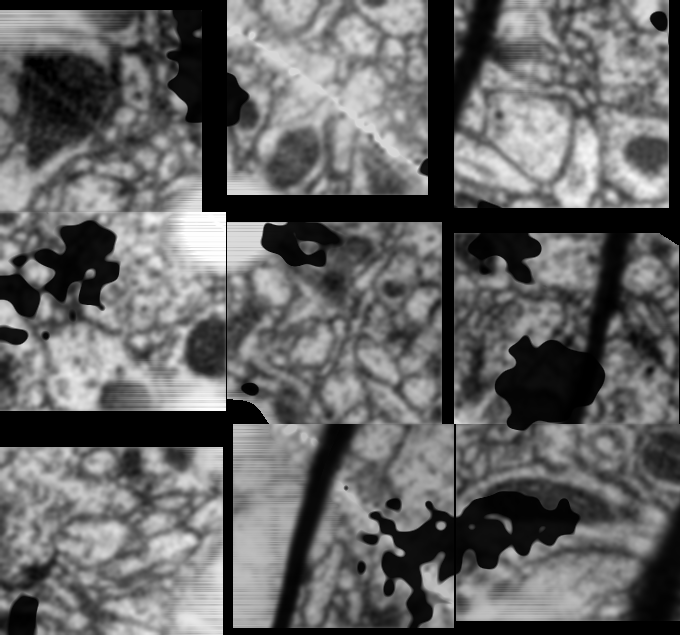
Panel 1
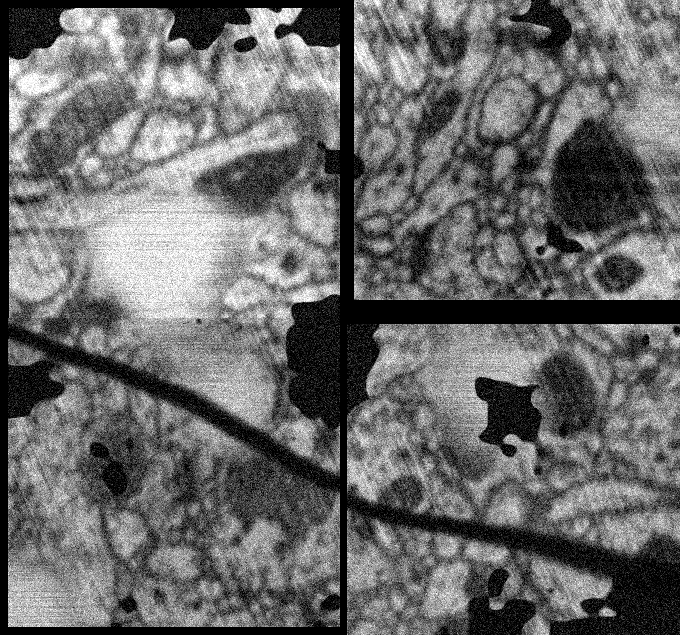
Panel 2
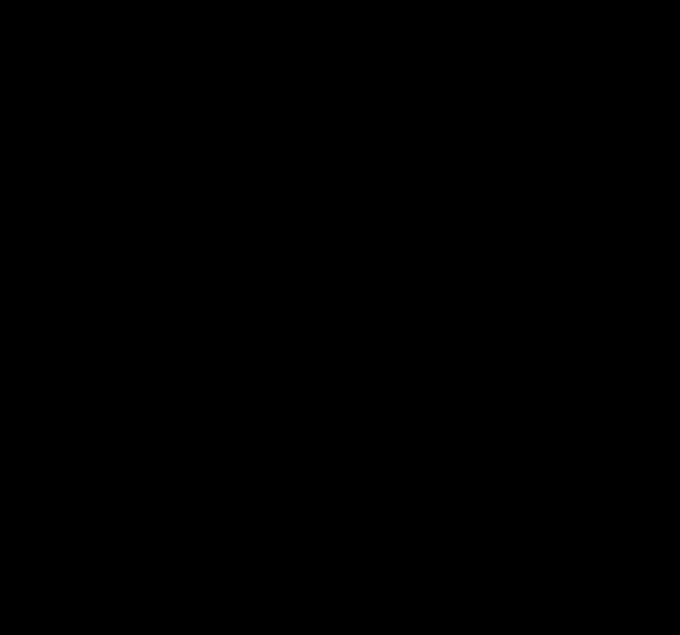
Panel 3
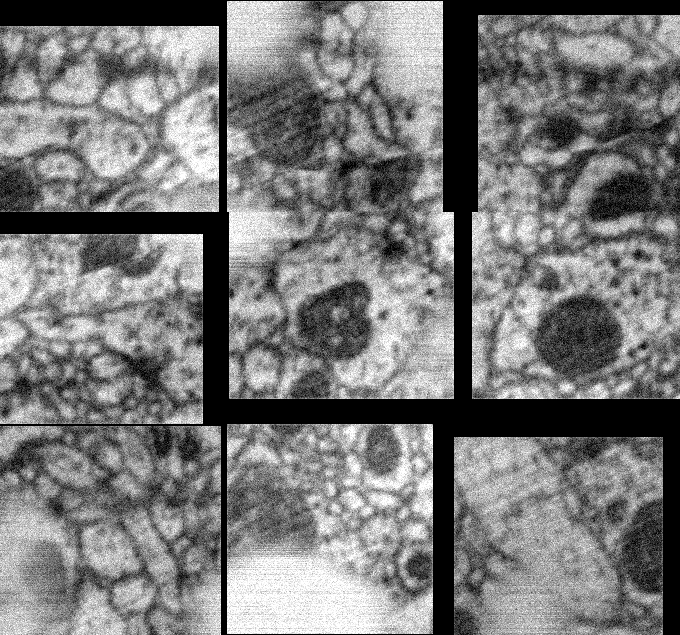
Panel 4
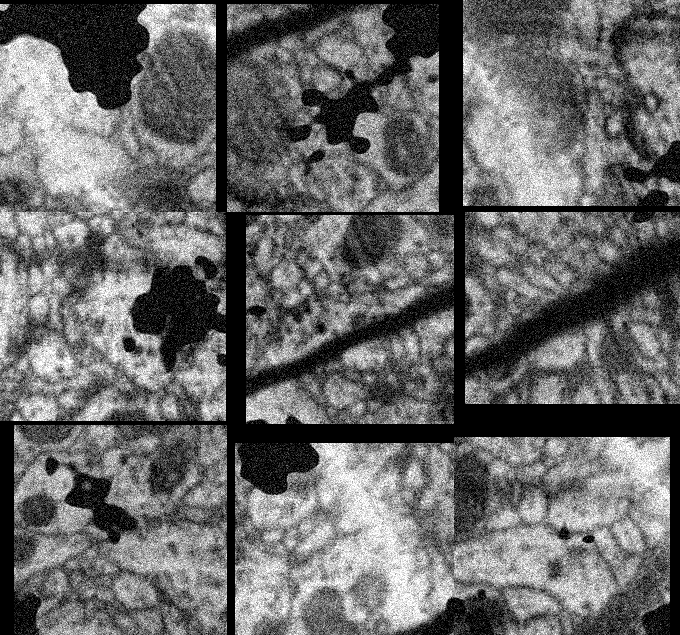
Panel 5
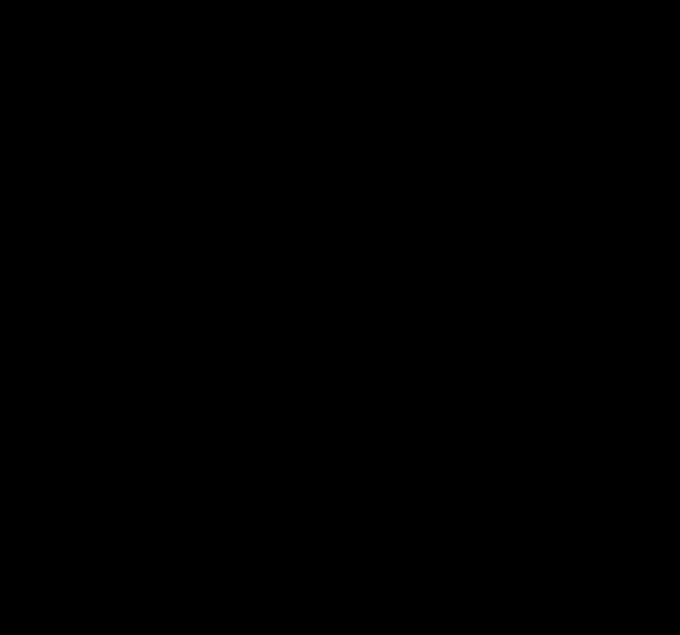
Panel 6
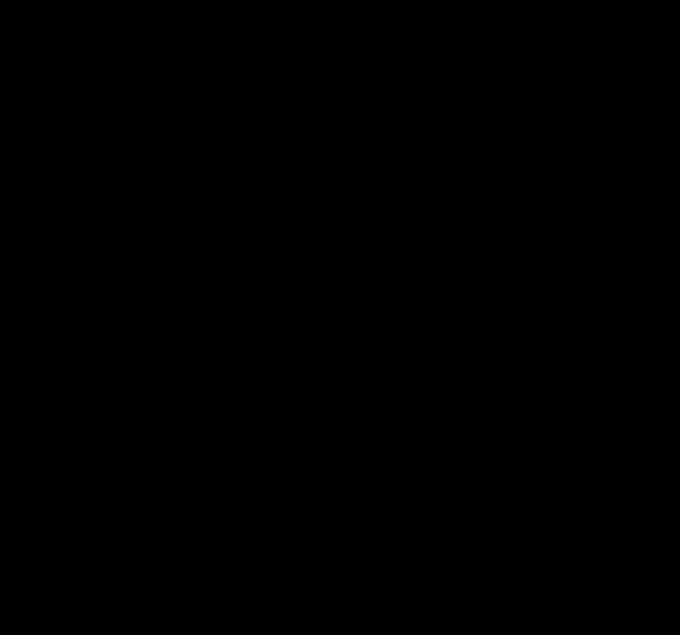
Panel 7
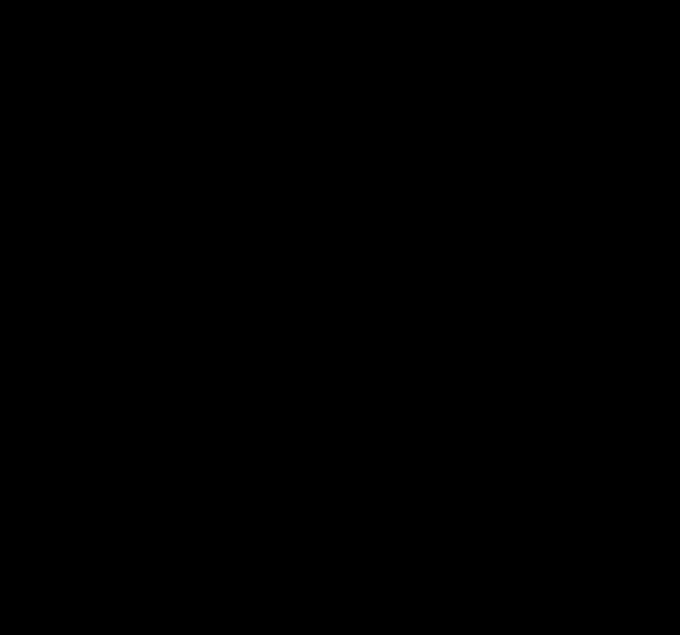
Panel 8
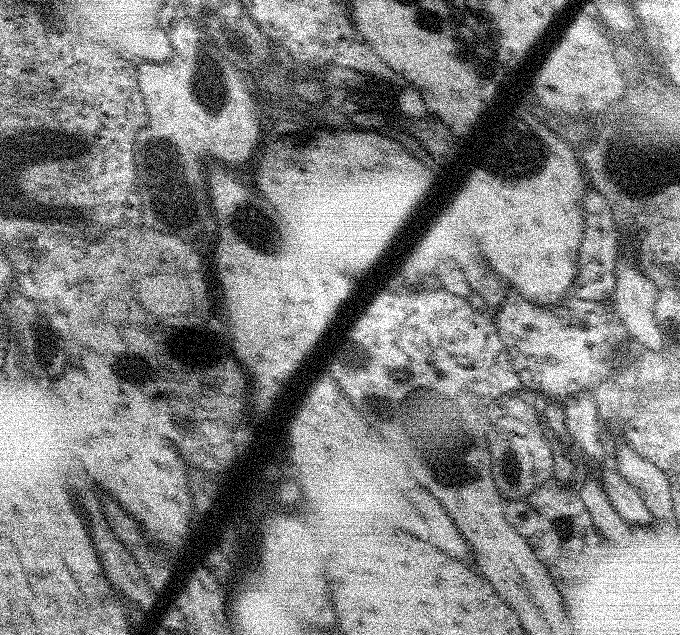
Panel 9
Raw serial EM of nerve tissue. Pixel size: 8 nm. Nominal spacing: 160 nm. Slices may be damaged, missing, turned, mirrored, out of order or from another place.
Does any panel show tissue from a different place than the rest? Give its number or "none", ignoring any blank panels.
9

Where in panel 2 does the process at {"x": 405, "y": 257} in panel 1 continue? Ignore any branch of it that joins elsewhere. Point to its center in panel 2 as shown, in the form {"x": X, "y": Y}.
{"x": 402, "y": 66}

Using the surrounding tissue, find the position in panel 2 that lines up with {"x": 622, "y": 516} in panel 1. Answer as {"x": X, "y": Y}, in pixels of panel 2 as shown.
{"x": 236, "y": 183}

